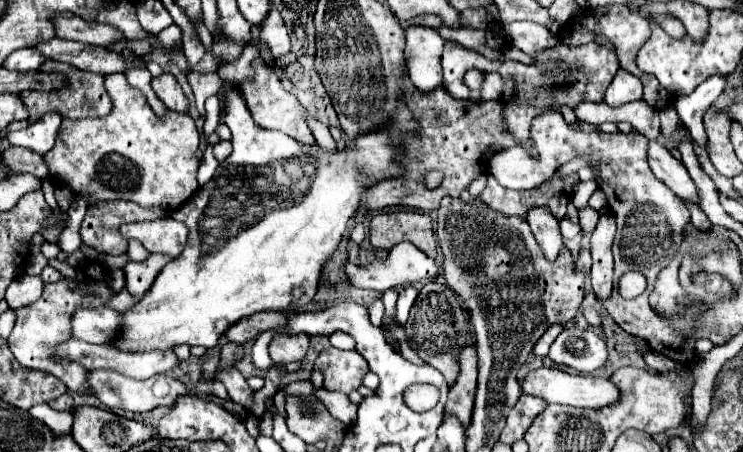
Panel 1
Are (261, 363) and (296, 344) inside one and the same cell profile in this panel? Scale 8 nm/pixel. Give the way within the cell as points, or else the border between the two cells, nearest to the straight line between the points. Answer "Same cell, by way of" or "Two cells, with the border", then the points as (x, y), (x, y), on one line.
Two cells, with the border (273, 363), (268, 352), (268, 346), (269, 343), (272, 341), (272, 338), (275, 336), (275, 334)

